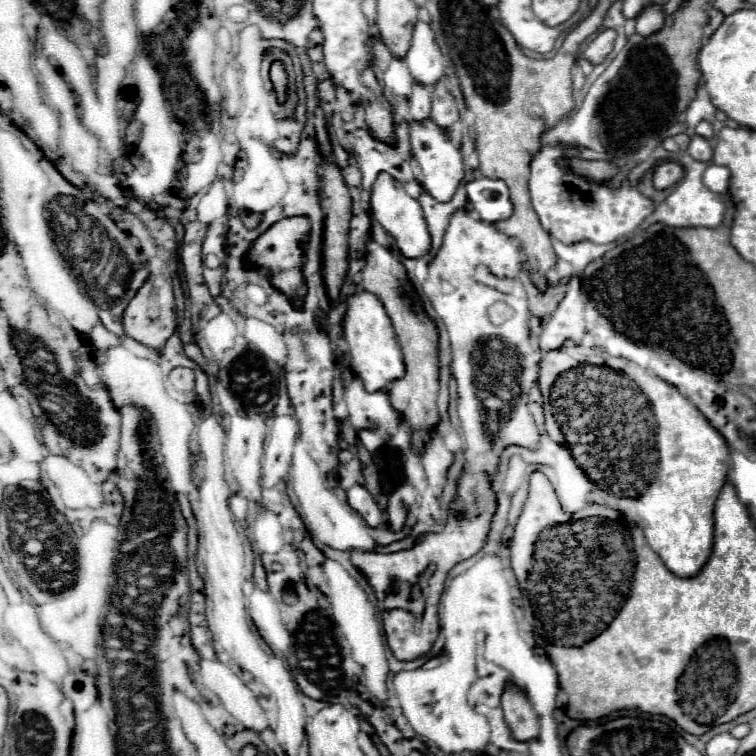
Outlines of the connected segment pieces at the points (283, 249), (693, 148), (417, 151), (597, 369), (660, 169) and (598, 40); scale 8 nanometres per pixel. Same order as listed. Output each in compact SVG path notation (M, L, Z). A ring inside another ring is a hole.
M288 216L272 224L264 234L260 234L254 244L250 244L244 262L252 268L262 268L268 272L270 284L282 292L294 308L302 308L302 300L306 298L306 280L304 280L304 264L306 264L306 240L310 240L312 224L308 216Z
M692 136L690 146L688 146L688 154L694 156L694 160L702 160L706 164L712 160L712 146L702 136Z
M430 118L426 120L412 120L408 124L410 130L410 144L412 144L412 154L418 160L420 168L422 168L422 186L438 200L438 202L448 202L460 180L464 178L464 162L462 162L462 154L460 148L452 142L452 130L450 132L442 132L442 128L438 128L438 124L434 124Z
M580 364L578 368L570 368L570 372L564 372L554 382L550 402L574 460L598 486L596 502L618 510L624 518L638 524L646 542L670 572L680 578L696 576L710 558L714 504L732 470L724 436L710 426L690 400L678 392L670 392L662 382L656 384L654 376L644 374L642 380L636 382L608 366Z
M662 162L654 168L654 186L668 188L682 178L682 166L678 162Z
M602 30L584 50L582 50L582 58L590 60L592 64L600 64L604 62L604 58L612 52L614 48L614 40L616 40L616 32L614 30Z

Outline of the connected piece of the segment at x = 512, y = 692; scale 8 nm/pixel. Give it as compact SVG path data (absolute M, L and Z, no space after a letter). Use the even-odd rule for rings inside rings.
M506 682L502 692L502 708L506 724L516 740L532 740L538 736L540 726L534 706L530 704L530 698L512 682Z

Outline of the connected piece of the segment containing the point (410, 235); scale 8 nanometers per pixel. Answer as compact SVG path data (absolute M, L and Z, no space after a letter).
M380 172L378 180L372 186L372 198L370 198L370 206L372 206L372 216L374 220L378 220L388 232L390 236L396 240L396 246L400 248L400 252L408 258L418 258L428 254L430 250L430 234L422 216L422 208L420 204L410 198L402 184L398 180L394 180L388 172Z

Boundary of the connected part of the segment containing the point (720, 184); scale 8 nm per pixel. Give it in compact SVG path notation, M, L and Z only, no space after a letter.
M708 164L706 172L704 172L704 184L718 194L724 194L728 190L728 182L730 182L730 170L726 166L716 166L716 164Z

